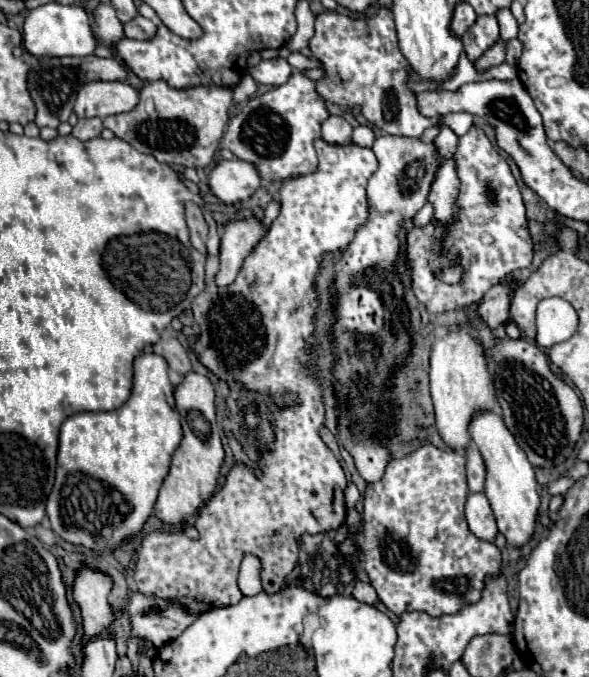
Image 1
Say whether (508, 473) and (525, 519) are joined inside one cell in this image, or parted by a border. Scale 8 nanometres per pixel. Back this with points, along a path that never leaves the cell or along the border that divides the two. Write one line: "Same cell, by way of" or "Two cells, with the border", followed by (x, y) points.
Same cell, by way of (515, 496)

